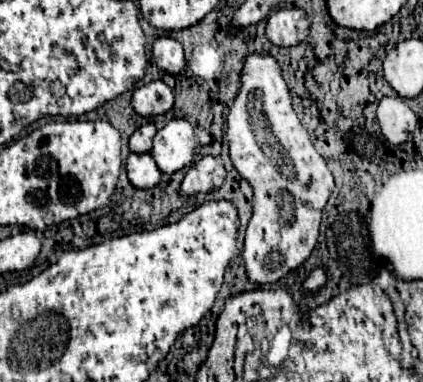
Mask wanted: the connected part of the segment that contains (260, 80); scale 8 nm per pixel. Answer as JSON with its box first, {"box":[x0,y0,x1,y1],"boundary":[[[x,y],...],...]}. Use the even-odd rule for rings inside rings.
{"box":[225,52,335,286],"boundary":[[[267,52],[245,56],[241,90],[227,116],[225,136],[233,166],[253,186],[253,216],[241,258],[249,282],[267,286],[299,268],[311,256],[319,238],[321,212],[335,188],[335,180],[293,110],[281,64]]]}

